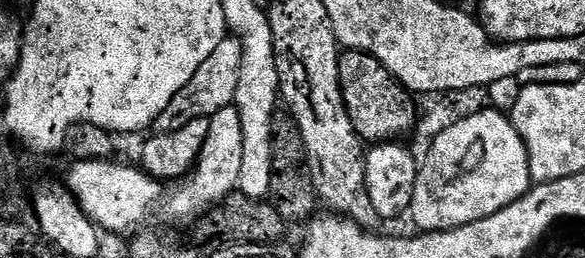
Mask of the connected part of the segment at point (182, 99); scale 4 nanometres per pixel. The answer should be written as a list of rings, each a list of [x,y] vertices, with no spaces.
[[[226,35],[219,43],[219,47],[215,47],[215,51],[211,51],[211,56],[199,66],[199,71],[191,75],[187,87],[183,87],[183,91],[179,91],[179,95],[175,95],[171,103],[167,103],[167,111],[163,111],[155,122],[156,132],[177,131],[179,127],[187,127],[191,119],[214,117],[219,111],[230,108],[235,99],[235,87],[239,87],[239,67],[242,57],[240,41],[232,35]]]

